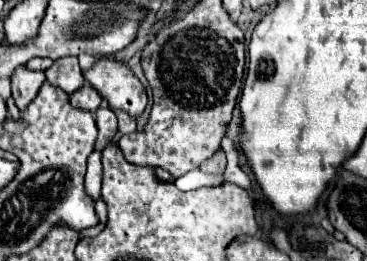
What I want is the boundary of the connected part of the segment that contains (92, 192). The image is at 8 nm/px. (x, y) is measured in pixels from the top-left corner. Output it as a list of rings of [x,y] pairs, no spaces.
[[[94,151],[88,157],[88,173],[86,173],[86,193],[98,201],[100,199],[100,183],[102,183],[102,163],[100,163],[100,151]]]

